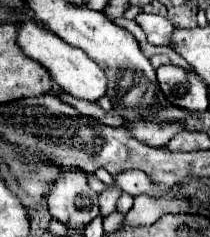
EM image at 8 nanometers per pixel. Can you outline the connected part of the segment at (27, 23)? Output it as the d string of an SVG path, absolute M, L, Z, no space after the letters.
M22 19L20 21L16 43L22 49L22 53L26 57L38 61L50 73L52 81L58 83L66 93L70 93L78 99L86 99L86 101L98 101L106 93L104 71L100 71L100 67L96 67L96 63L92 63L92 59L84 51L68 45L58 35L48 31L46 27L40 27L36 19Z

